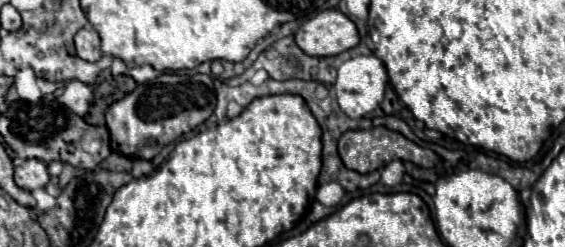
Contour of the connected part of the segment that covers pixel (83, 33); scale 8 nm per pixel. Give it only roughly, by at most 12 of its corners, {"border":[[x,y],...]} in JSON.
{"border":[[92,28],[74,36],[76,54],[96,62],[102,56],[100,36]]}

